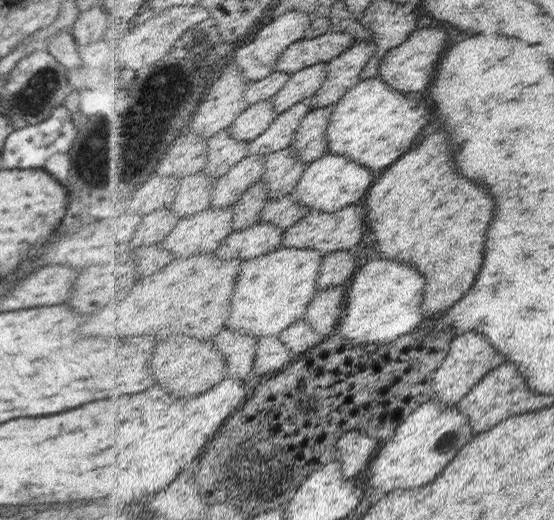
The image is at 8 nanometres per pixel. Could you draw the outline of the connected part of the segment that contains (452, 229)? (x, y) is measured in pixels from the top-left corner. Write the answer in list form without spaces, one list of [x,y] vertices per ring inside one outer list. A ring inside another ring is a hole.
[[[437,131],[396,161],[385,175],[375,181],[365,199],[369,209],[369,232],[376,234],[372,249],[379,249],[380,257],[385,259],[416,263],[427,278],[426,318],[439,311],[451,310],[477,283],[485,265],[487,229],[497,211],[495,197],[491,197],[491,193],[487,195],[483,185],[463,177],[453,159],[455,153],[451,151],[449,135],[445,131]]]

